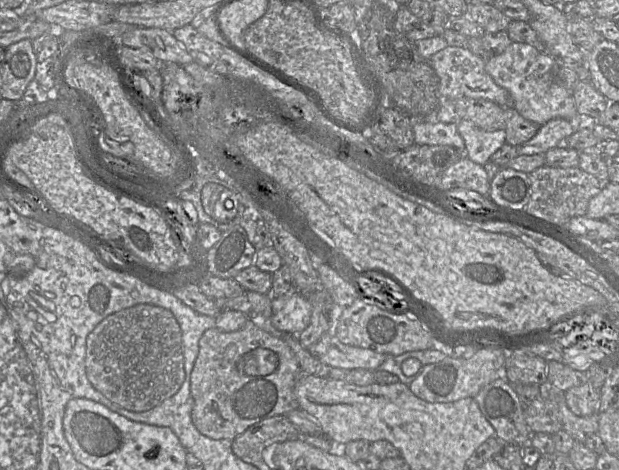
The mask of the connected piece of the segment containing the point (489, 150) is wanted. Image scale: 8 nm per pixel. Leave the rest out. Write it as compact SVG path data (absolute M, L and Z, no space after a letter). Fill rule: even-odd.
M466 120L458 123L458 132L465 143L466 157L482 166L506 144L505 130L486 131Z

